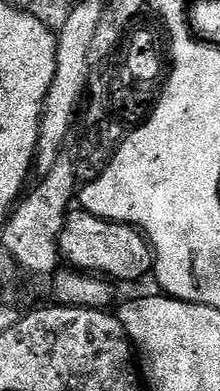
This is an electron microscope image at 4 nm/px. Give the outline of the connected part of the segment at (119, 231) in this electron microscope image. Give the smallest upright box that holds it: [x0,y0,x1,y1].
[60,211,155,282]

